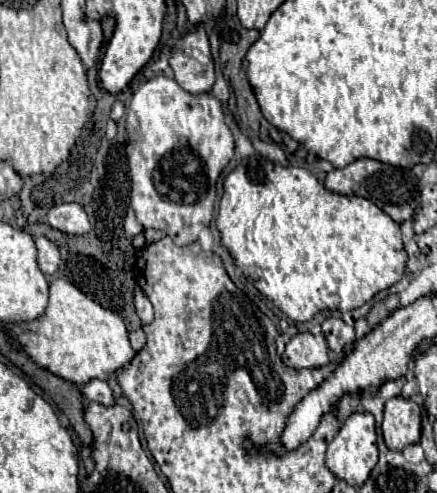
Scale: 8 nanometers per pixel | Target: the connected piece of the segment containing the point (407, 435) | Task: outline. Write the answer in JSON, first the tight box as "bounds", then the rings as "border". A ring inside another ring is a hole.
{"bounds":[383,398,421,450],"border":[[[391,398],[385,402],[383,438],[389,450],[403,450],[421,438],[421,406],[407,398]]]}

